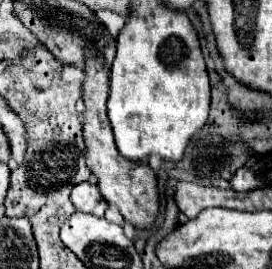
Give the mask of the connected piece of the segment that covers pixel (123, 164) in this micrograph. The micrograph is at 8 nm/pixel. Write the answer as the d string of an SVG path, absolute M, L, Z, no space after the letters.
M88 51L86 61L86 79L84 79L84 113L82 113L82 125L84 125L84 141L86 141L86 165L88 169L98 177L98 189L100 195L108 201L108 205L116 205L120 215L126 223L130 223L136 229L152 229L156 223L156 217L160 213L160 195L158 195L158 181L154 171L148 167L148 163L132 163L124 157L120 157L112 127L106 115L106 101L108 101L108 73L104 69L104 61L96 59Z

